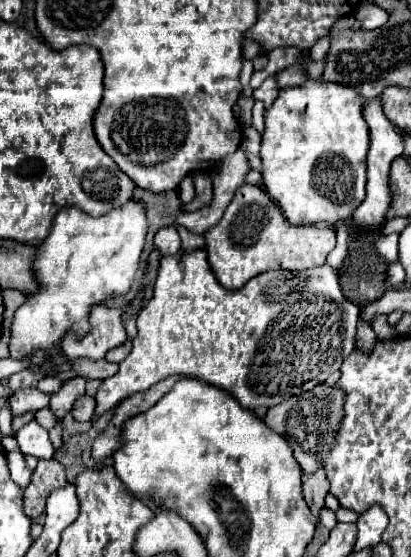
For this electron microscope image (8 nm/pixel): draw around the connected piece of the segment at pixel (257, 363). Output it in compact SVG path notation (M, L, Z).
M205 250L163 256L155 296L147 302L137 318L133 350L119 364L119 372L113 378L103 380L95 394L95 418L115 408L123 398L135 392L145 392L157 382L175 374L195 376L213 386L225 388L249 410L257 406L271 408L291 396L299 396L301 392L315 388L327 376L337 372L343 360L353 352L359 318L359 306L343 298L335 274L337 272L329 264L301 270L297 272L295 286L295 272L275 270L251 278L239 290L227 290L213 276Z

